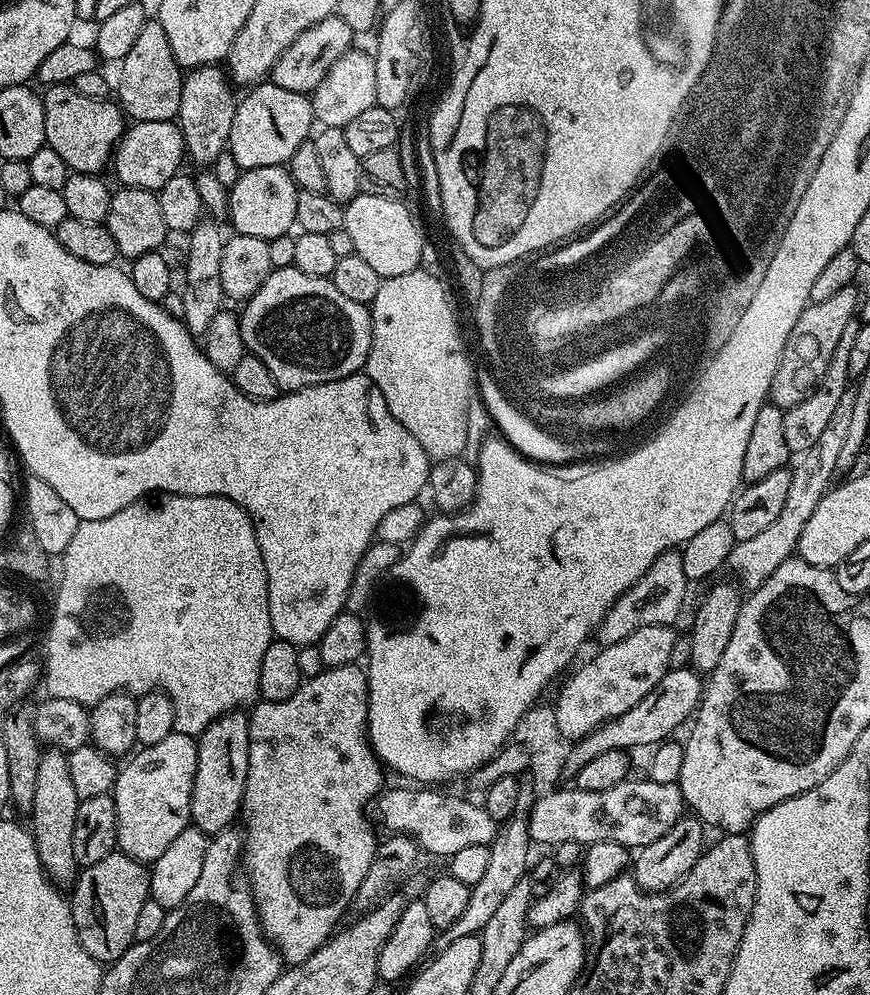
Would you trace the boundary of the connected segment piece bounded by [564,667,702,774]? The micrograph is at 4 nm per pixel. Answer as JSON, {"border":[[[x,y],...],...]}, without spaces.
{"border":[[[669,668],[668,673],[638,702],[636,706],[630,706],[624,714],[618,714],[610,722],[606,722],[602,727],[595,728],[590,734],[586,734],[581,740],[575,741],[567,749],[564,771],[568,774],[575,774],[586,766],[593,758],[598,758],[598,754],[606,754],[606,750],[633,750],[632,748],[651,749],[657,744],[664,743],[665,740],[675,737],[676,731],[680,727],[687,725],[693,719],[694,713],[700,707],[700,697],[702,695],[701,673],[686,668]]]}

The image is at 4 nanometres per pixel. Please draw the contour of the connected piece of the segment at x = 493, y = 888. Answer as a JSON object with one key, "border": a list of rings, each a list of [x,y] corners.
{"border":[[[528,782],[521,783],[518,790],[518,800],[513,814],[508,820],[503,821],[496,829],[496,837],[488,845],[490,850],[490,862],[486,866],[486,874],[479,882],[470,885],[470,902],[466,905],[466,910],[459,916],[458,922],[454,926],[443,929],[438,936],[440,948],[450,946],[454,938],[466,938],[480,933],[490,922],[490,917],[496,913],[498,906],[514,886],[518,886],[525,879],[524,871],[528,868],[528,848],[530,841],[528,839],[528,814],[532,811],[534,803],[533,785]]]}

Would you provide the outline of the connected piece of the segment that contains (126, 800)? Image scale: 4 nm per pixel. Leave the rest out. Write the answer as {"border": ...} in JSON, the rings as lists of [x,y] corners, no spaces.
{"border":[[[173,730],[162,742],[154,742],[149,748],[141,747],[128,762],[116,774],[116,847],[135,860],[154,862],[162,858],[182,830],[190,827],[190,802],[198,766],[196,740]]]}

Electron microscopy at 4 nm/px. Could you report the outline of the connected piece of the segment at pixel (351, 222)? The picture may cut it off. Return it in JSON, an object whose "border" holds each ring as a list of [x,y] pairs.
{"border":[[[361,194],[343,205],[343,229],[354,242],[355,255],[366,258],[370,264],[392,264],[392,268],[380,268],[378,274],[382,278],[406,274],[421,267],[420,255],[424,252],[424,236],[416,225],[415,215],[411,211],[400,212],[400,208],[396,208],[399,200],[392,204],[384,204],[384,201],[386,198]]]}

